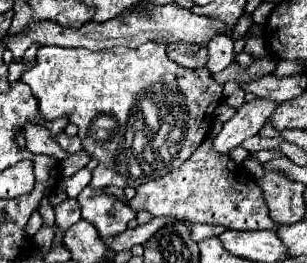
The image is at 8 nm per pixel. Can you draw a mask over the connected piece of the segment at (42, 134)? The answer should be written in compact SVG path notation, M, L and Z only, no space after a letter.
M37 124L25 126L25 142L27 142L27 148L35 154L49 154L57 160L67 158L67 154L61 150L61 146L49 138L49 132L45 128L39 128Z

